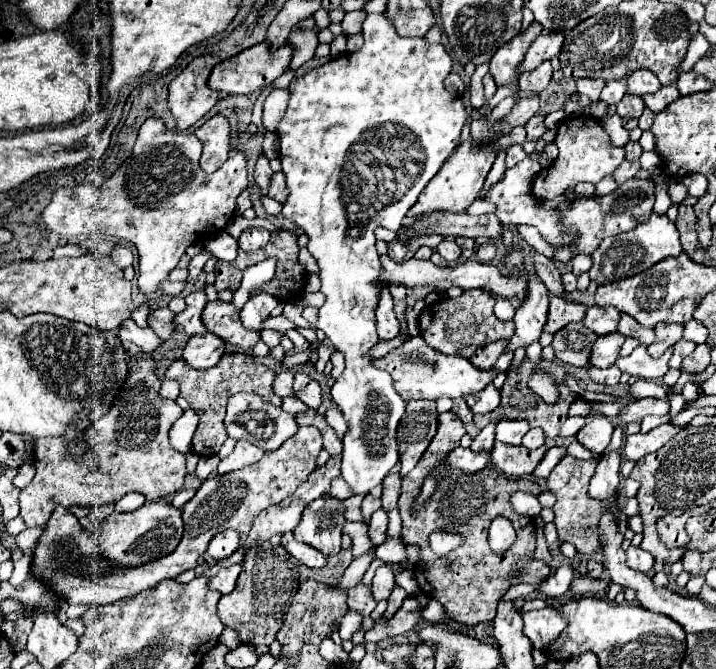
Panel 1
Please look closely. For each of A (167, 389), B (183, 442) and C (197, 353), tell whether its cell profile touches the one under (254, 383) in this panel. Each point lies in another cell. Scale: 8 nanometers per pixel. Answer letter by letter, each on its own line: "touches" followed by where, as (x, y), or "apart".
A: touches (178, 383)
B: touches (196, 427)
C: touches (205, 368)

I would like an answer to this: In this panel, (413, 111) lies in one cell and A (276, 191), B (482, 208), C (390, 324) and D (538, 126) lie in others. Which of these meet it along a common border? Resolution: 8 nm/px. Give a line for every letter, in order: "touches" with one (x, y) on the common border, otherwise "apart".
A: touches (286, 187)
B: apart
C: touches (375, 313)
D: apart

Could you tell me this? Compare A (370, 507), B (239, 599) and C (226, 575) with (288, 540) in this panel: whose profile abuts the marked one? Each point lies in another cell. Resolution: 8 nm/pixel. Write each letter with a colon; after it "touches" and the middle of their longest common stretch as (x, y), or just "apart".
A: apart
B: touches (290, 553)
C: apart

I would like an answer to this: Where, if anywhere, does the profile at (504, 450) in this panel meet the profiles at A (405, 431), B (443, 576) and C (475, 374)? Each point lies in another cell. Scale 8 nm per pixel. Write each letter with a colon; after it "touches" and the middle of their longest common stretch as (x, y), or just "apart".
A: apart
B: touches (510, 475)
C: apart

